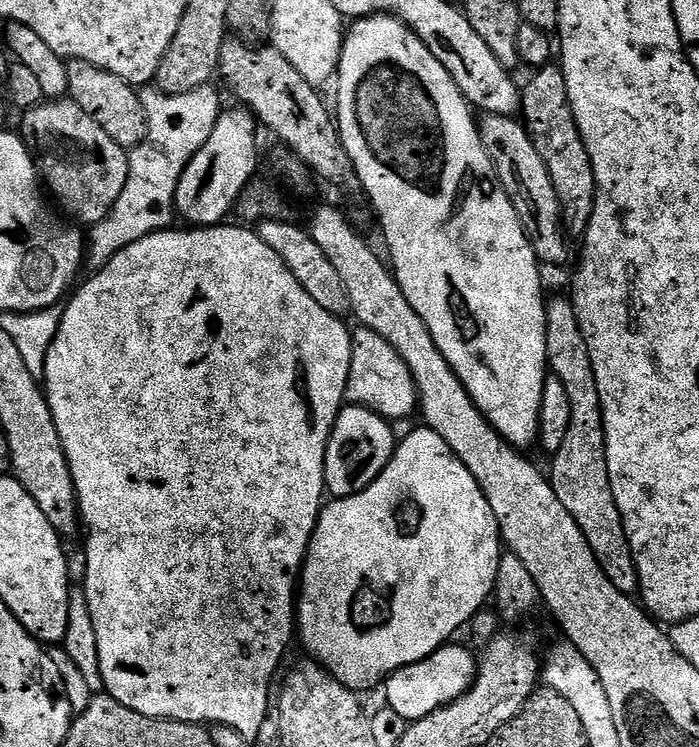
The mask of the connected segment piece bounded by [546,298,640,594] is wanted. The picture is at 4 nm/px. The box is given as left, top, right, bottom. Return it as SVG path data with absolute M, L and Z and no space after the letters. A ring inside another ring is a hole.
M571 299L547 301L546 354L551 375L560 379L562 386L566 388L567 397L570 398L570 430L566 430L562 450L558 450L551 457L552 489L554 494L558 494L558 502L562 502L562 506L570 510L574 522L578 522L578 530L586 534L586 542L590 542L590 550L594 550L594 558L598 558L606 578L610 578L610 582L614 582L618 590L629 594L639 593L638 570L628 545L620 511L610 490L598 382L594 378L586 338L582 338L576 307L572 305Z

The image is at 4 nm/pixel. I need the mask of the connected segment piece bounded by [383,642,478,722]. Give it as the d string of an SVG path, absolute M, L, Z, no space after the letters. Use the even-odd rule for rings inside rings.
M449 642L425 660L399 668L388 677L383 685L384 696L388 699L385 700L387 707L392 708L407 722L426 718L426 714L434 714L434 710L446 706L451 700L457 700L463 692L467 692L476 677L477 663L475 655L472 657L466 649L459 648L456 642Z

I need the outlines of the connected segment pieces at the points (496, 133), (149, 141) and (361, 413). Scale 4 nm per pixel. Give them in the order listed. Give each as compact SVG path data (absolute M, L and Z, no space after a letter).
M487 114L479 117L478 127L482 146L498 174L500 185L506 190L510 202L514 202L514 210L518 210L518 218L537 260L544 266L562 263L568 256L568 248L564 245L566 233L560 218L558 194L546 162L540 157L527 127L519 119L510 116Z
M212 86L190 90L190 94L161 95L159 99L148 112L148 133L143 144L131 149L136 160L128 160L126 190L122 190L118 202L114 202L114 210L110 210L102 222L91 225L87 233L86 264L89 269L102 269L114 254L126 250L126 246L138 242L138 238L173 227L176 191L182 174L198 150L206 146L206 138L210 138L222 111L220 96Z
M345 406L340 409L328 439L324 463L324 486L329 497L353 496L377 480L396 451L398 436L392 433L392 428L389 421L369 408Z

